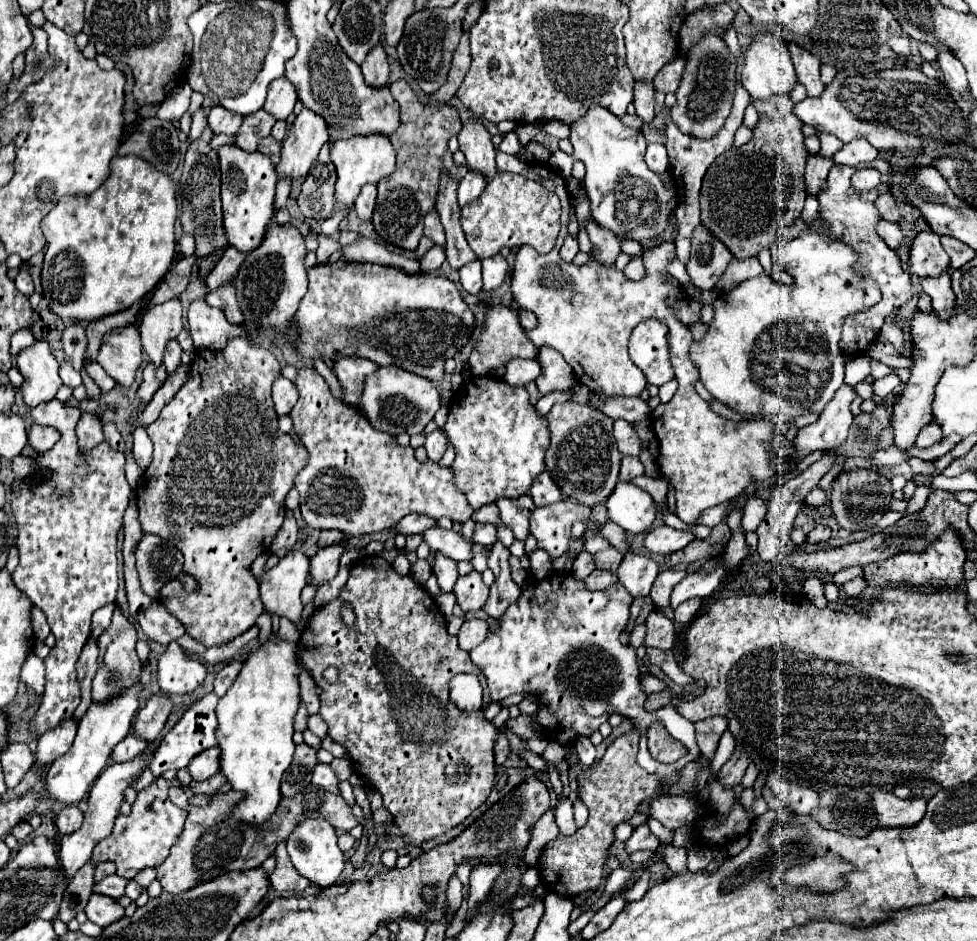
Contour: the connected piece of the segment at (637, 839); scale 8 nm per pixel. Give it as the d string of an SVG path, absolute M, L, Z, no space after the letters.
M648 824L636 826L634 832L632 832L632 836L626 840L626 852L628 852L628 854L632 854L632 852L636 852L636 850L652 850L652 852L654 852L658 846L660 846L660 842L658 842L658 838L650 832Z

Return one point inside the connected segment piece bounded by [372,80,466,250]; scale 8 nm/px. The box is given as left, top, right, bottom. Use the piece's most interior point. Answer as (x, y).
(421, 143)

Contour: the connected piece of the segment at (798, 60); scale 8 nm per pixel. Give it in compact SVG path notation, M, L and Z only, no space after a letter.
M788 44L788 48L792 54L798 82L802 82L806 86L808 96L812 96L812 98L820 96L824 90L824 84L820 80L820 60L812 52L808 52L796 44Z

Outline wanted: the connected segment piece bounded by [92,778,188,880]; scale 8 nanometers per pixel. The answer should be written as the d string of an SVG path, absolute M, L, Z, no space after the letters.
M158 778L152 786L140 790L136 802L132 804L132 814L116 818L110 838L96 844L96 848L92 852L92 862L94 864L114 862L116 874L126 880L132 880L138 870L160 866L168 858L170 848L180 838L180 834L184 830L186 816L188 816L186 810L174 806L168 798L168 788L178 786L178 784L180 784L178 780Z

